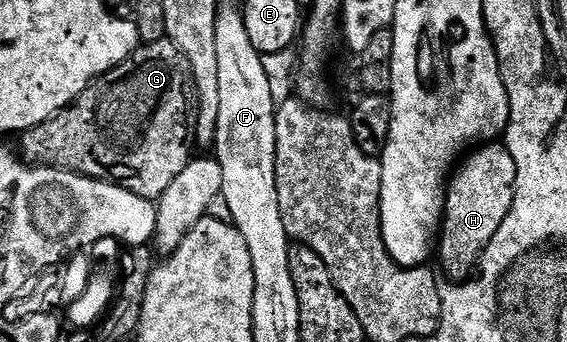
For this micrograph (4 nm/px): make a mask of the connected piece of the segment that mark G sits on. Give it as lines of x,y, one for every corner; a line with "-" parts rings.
166,37
138,46
127,61
103,73
72,105
24,132
20,139
26,164
74,171
89,179
115,183
139,197
156,201
194,158
196,133
197,90
193,87
191,65
180,49

